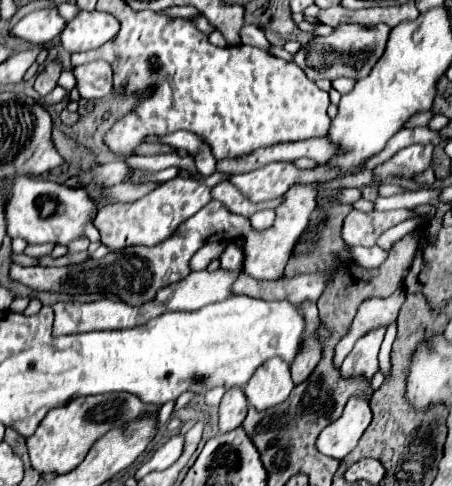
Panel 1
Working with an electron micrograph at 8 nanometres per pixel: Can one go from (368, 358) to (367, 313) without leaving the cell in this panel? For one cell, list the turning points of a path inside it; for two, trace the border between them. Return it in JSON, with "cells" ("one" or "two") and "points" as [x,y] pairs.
{"cells":"two","points":[[340,371],[346,356],[350,354],[356,342],[362,336],[365,336],[365,333],[386,327]]}

